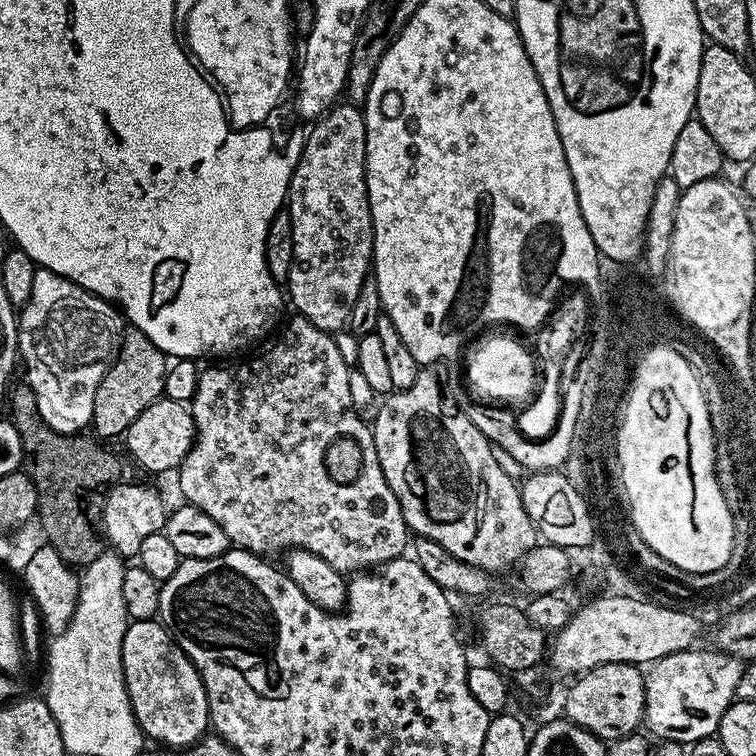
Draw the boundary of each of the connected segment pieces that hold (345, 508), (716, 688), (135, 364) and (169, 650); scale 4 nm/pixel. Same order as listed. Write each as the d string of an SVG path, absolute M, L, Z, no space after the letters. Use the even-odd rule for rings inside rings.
M293 315L288 329L280 336L280 341L269 352L253 358L249 364L240 364L237 368L204 368L200 373L200 381L196 387L194 398L190 402L192 420L196 424L196 443L186 454L180 464L180 492L183 499L198 510L210 514L218 526L226 534L226 538L235 547L246 552L268 554L264 552L287 553L293 548L301 548L310 554L318 554L318 558L326 558L334 570L345 574L360 574L365 570L375 570L381 564L389 564L405 555L404 547L408 544L410 529L404 521L402 506L398 506L398 498L394 490L386 482L386 474L382 474L382 466L378 462L378 454L374 446L371 427L356 413L352 405L352 376L350 365L344 361L342 350L338 350L335 335L318 330L305 316Z
M696 651L675 652L647 669L643 723L653 737L661 736L661 741L691 746L700 739L715 737L722 714L736 700L745 661L725 652Z
M129 327L120 343L120 353L116 361L108 368L98 390L94 394L94 414L91 427L96 428L95 435L120 436L127 433L129 426L156 400L164 396L164 379L168 373L169 357L142 334L142 330Z
M159 619L134 620L129 623L122 638L122 670L134 718L149 741L157 740L160 744L169 744L172 748L183 750L209 731L208 699L202 678L192 665L192 659L178 647L174 637Z

